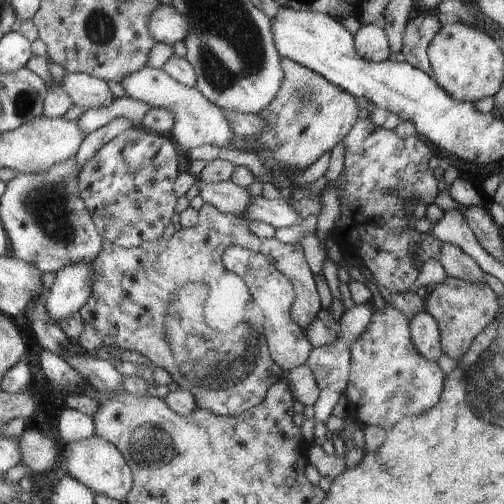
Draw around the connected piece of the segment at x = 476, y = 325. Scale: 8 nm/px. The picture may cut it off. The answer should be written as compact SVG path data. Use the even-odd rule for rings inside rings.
M448 276L438 286L431 287L425 306L425 311L439 324L443 353L457 361L471 348L475 338L494 321L498 312L496 291L488 283L466 282L452 276Z

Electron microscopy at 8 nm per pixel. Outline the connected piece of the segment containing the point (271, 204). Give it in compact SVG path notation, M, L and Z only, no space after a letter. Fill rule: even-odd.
M262 195L252 198L250 206L246 208L244 214L238 214L244 220L258 220L274 226L275 229L288 227L292 224L299 223L303 218L282 199L266 199Z

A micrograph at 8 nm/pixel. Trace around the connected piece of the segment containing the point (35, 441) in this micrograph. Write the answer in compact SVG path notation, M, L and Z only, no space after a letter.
M27 427L22 436L18 436L18 442L22 451L22 462L35 474L36 472L48 472L56 466L60 448L54 440L38 432L36 428Z

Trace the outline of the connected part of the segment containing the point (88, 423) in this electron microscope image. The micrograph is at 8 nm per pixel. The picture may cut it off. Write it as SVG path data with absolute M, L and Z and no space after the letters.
M64 408L58 418L58 434L66 443L78 442L95 434L95 419L72 408Z

